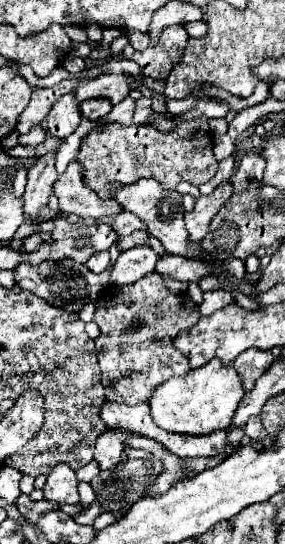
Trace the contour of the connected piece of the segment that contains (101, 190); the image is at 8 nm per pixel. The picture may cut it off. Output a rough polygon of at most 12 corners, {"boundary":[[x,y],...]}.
{"boundary":[[208,117],[82,137],[84,183],[102,199],[154,177],[169,190],[214,177]]}

